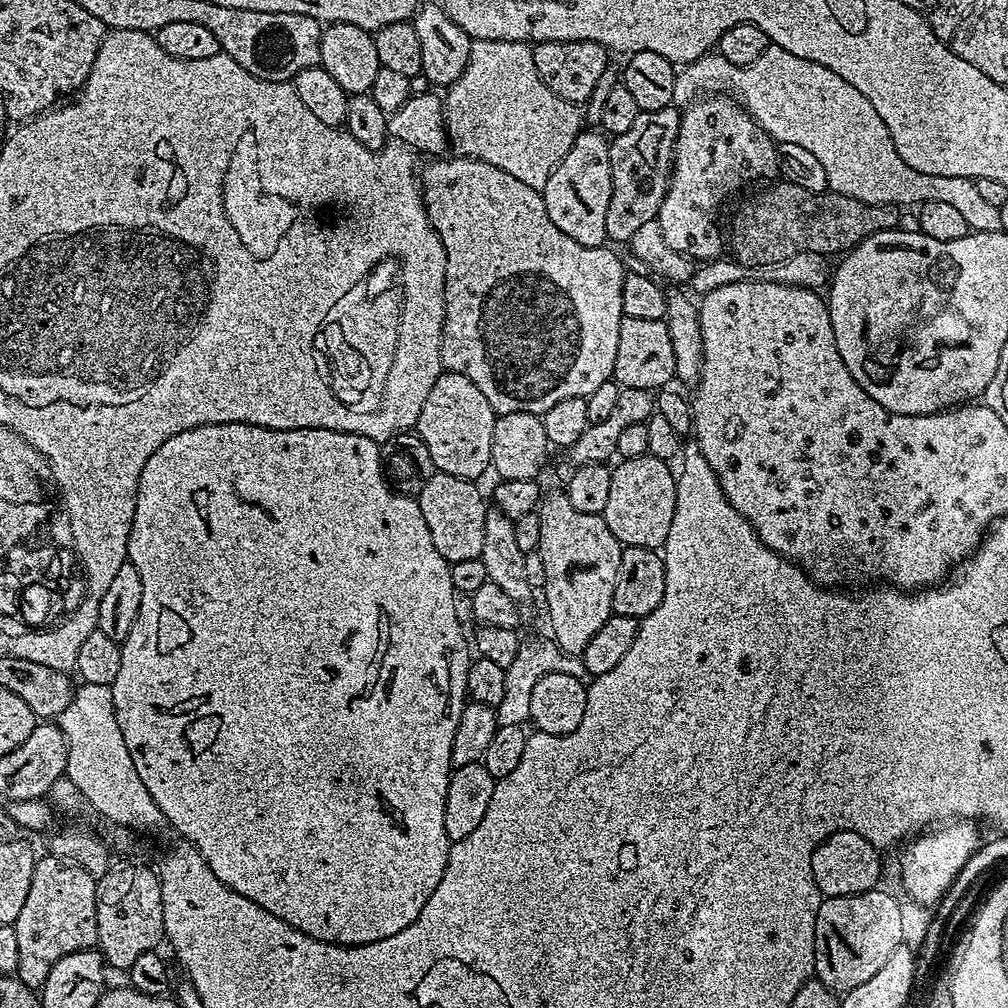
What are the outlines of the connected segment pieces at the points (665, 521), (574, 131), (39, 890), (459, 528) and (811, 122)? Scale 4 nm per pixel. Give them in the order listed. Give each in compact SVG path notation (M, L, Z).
M639 456L620 460L612 468L610 478L610 499L602 513L606 526L620 540L621 545L630 548L663 549L670 534L670 522L674 522L676 501L676 478L669 461L653 456Z
M473 40L470 58L466 62L466 70L462 70L462 74L453 84L447 85L446 92L448 92L448 97L445 95L442 103L444 105L444 126L448 130L448 142L451 151L454 150L453 153L456 156L468 156L471 160L481 160L490 166L498 166L498 170L506 170L506 174L512 174L514 178L518 178L518 182L526 182L526 186L531 188L544 189L554 166L558 166L558 162L562 162L562 158L566 158L570 146L575 142L578 133L582 131L582 124L580 124L580 116L582 120L581 109L575 104L558 98L558 94L554 94L554 90L550 90L550 86L546 86L546 82L542 82L542 78L538 78L538 70L534 67L534 54L531 47L522 42Z
M41 855L36 861L30 895L15 922L18 936L18 966L15 975L33 990L44 987L46 977L50 975L50 970L54 970L54 962L58 962L58 958L97 947L97 877L82 870L82 866L65 860L63 856L47 855Z
M437 471L418 494L422 518L426 518L426 526L430 529L430 539L434 541L438 554L442 554L442 558L446 558L450 566L466 562L469 558L480 558L482 554L486 514L490 508L486 503L485 493L483 496L476 487L473 481Z
M769 46L750 66L734 66L726 62L719 54L709 54L694 62L683 65L676 73L674 82L673 105L687 106L701 94L727 94L742 105L758 127L771 136L777 145L794 142L794 146L802 146L810 150L818 162L822 162L822 170L826 170L826 182L829 189L840 196L849 196L858 202L867 204L891 204L919 206L926 202L946 202L955 206L966 218L969 229L973 232L999 232L1002 226L1000 210L990 206L980 197L976 181L970 176L939 176L938 174L922 174L906 162L902 162L902 154L894 150L894 138L890 138L890 130L886 130L886 122L878 118L878 110L870 106L870 102L859 90L854 90L850 82L838 78L834 70L826 70L826 66L818 66L818 62L810 62L806 58L797 58L790 50L782 50Z

